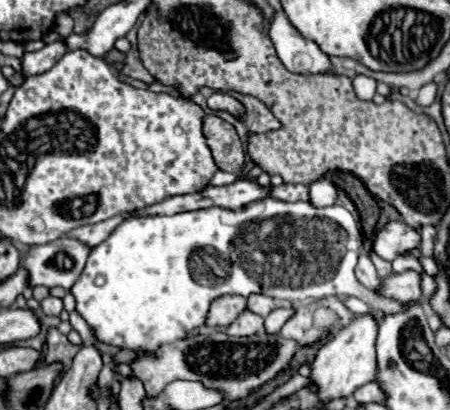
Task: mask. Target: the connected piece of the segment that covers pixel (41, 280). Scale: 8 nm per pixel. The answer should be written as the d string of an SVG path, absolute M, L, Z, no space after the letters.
M60 237L56 241L44 243L44 245L28 245L22 249L22 261L20 265L26 269L28 273L28 287L36 287L36 285L44 285L44 287L64 287L70 289L76 279L80 277L86 259L88 259L90 247L86 247L84 243L76 241L76 239L68 239L68 237Z

